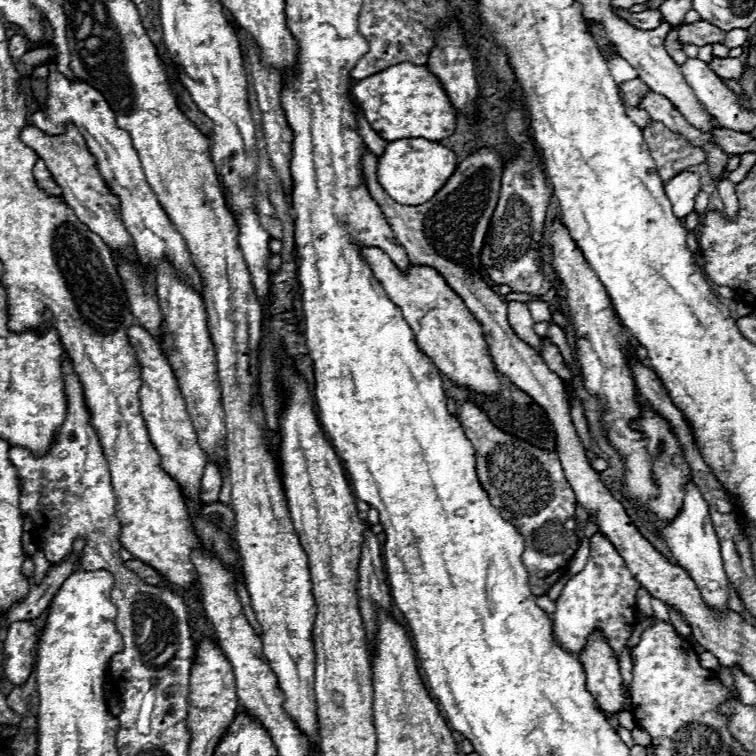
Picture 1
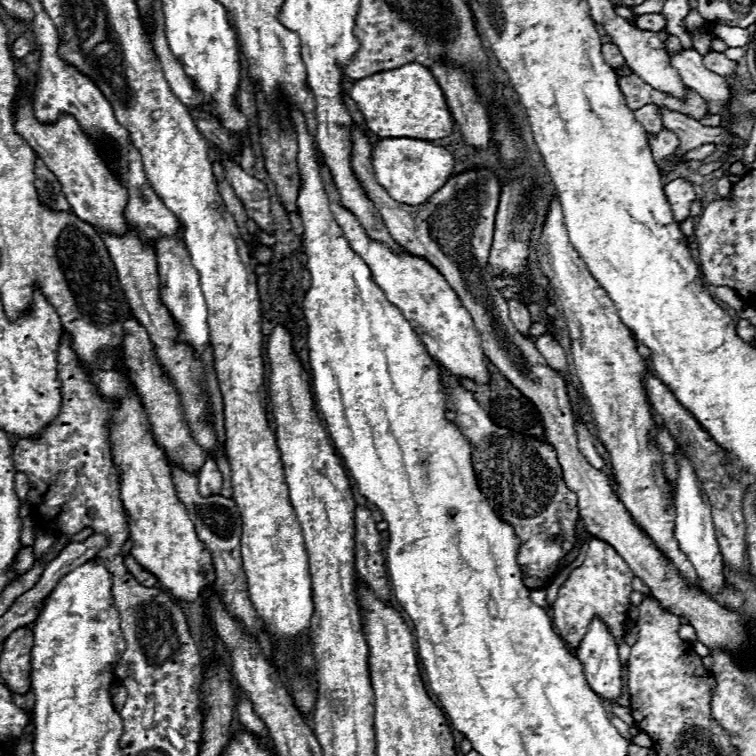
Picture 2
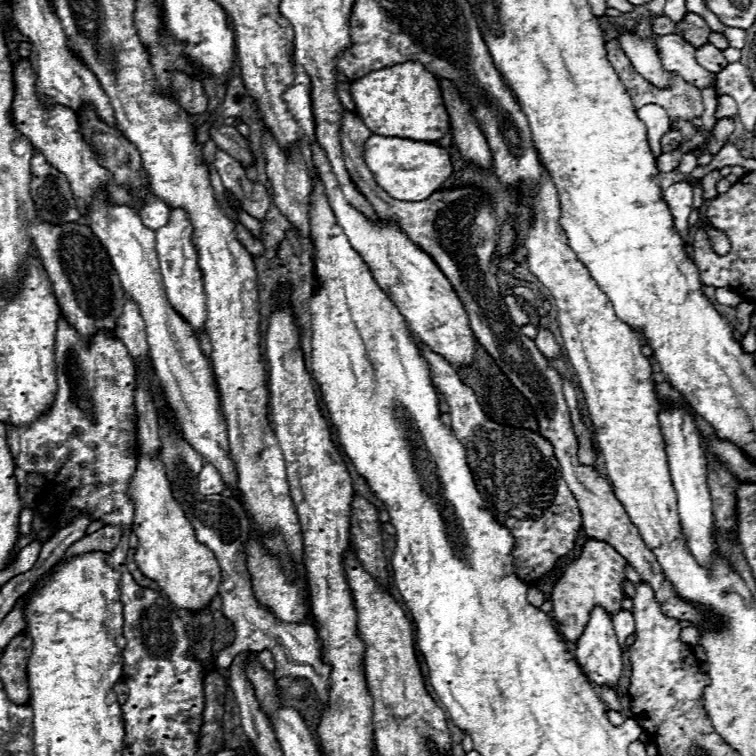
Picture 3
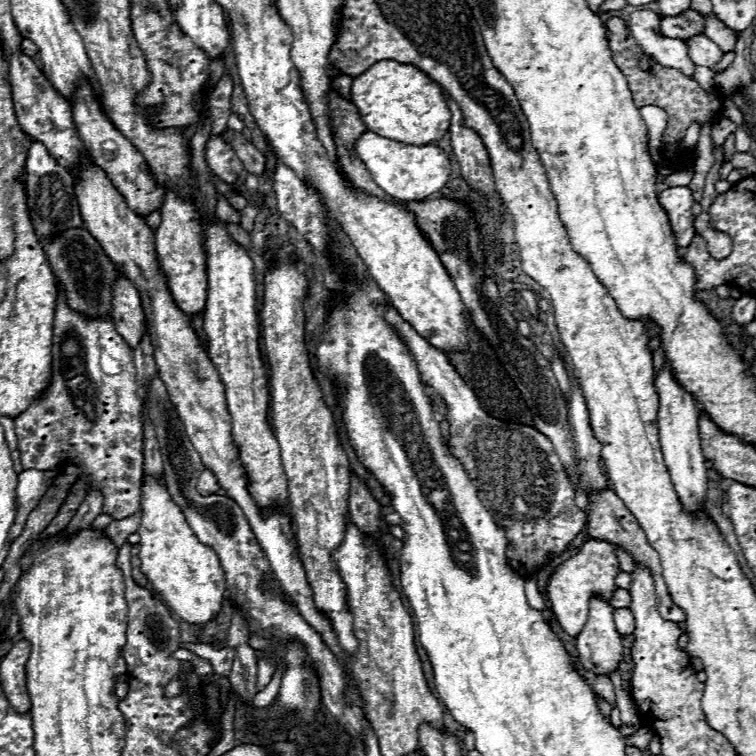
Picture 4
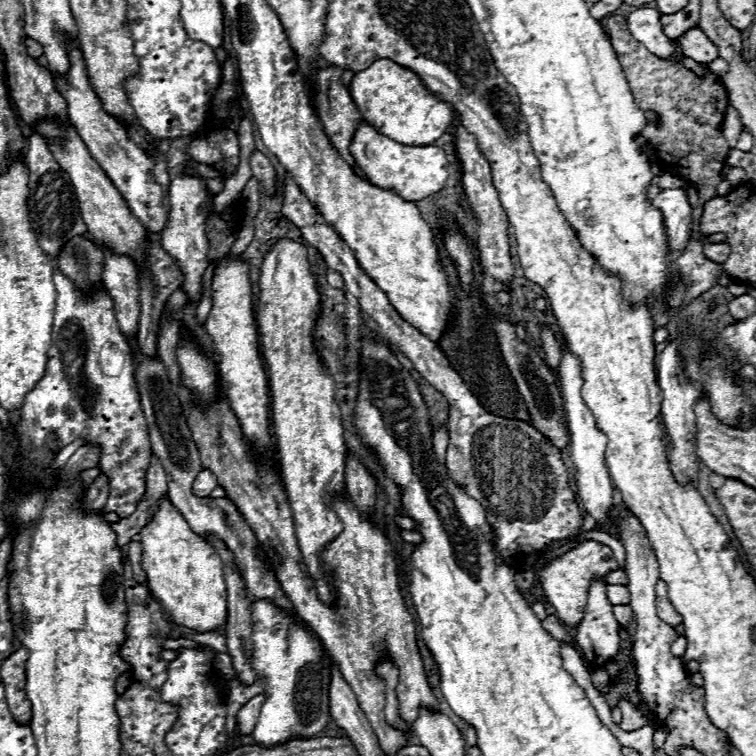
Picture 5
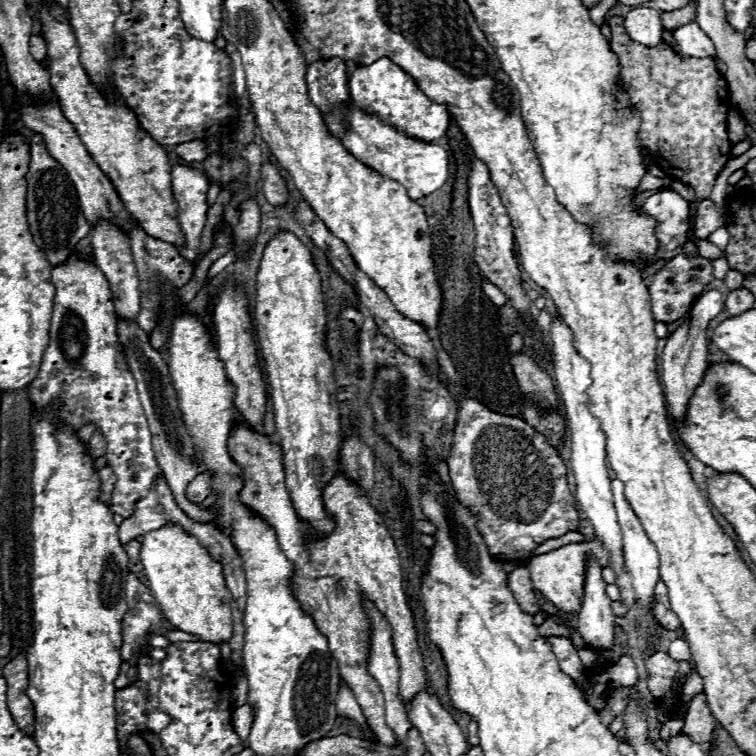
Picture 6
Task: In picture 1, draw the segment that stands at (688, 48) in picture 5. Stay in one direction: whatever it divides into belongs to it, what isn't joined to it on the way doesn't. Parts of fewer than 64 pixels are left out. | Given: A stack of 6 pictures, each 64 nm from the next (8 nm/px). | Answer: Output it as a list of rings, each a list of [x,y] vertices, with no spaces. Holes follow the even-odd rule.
[[[712,58],[708,64],[720,78],[728,78],[728,80],[738,80],[742,76],[744,64],[740,62],[740,58]]]

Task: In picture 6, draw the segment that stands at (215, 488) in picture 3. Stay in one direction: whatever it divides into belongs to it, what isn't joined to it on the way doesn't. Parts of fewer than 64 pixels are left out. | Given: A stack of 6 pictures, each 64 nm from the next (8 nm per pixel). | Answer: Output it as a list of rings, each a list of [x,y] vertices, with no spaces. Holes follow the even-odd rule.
[[[198,474],[198,476],[188,484],[186,498],[188,498],[190,502],[200,504],[202,500],[206,500],[208,494],[210,494],[210,476],[208,476],[208,474]]]

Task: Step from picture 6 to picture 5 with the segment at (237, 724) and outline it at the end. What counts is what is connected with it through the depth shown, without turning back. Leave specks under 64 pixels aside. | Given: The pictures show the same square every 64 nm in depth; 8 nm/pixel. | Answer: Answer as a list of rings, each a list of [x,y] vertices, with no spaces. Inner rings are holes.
[[[254,696],[252,700],[248,700],[240,710],[238,710],[238,730],[242,736],[250,734],[254,724],[256,724],[256,718],[258,718],[258,712],[260,712],[260,704],[262,704],[264,696]]]

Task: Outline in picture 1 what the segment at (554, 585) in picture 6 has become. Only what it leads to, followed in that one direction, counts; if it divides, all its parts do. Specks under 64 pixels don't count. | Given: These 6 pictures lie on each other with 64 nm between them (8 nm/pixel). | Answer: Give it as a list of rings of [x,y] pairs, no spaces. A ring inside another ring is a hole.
[[[596,532],[592,536],[586,568],[566,582],[562,594],[556,600],[556,612],[552,614],[552,622],[554,622],[554,636],[558,644],[568,652],[580,654],[586,646],[590,632],[598,628],[606,634],[606,640],[618,658],[634,626],[638,624],[638,610],[636,610],[638,588],[640,584],[632,578],[622,556],[600,532]]]

